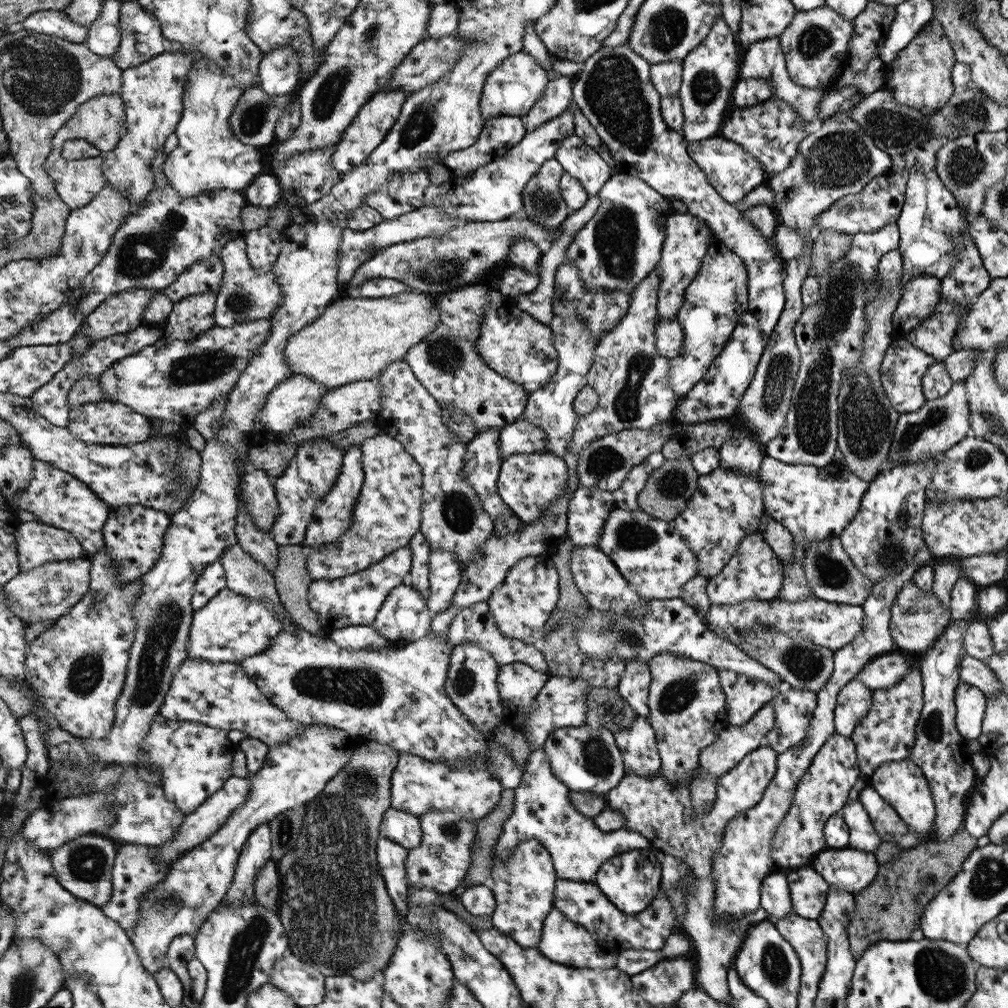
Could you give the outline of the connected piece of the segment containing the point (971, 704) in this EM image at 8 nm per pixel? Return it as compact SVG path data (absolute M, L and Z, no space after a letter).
M961 680L956 688L955 705L958 732L969 741L980 737L987 708L987 699L983 692Z

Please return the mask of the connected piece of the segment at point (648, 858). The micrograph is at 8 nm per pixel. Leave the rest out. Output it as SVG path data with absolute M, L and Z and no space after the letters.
M649 847L629 850L612 857L599 869L593 882L620 911L626 915L636 915L643 913L655 901L662 885L661 880L662 863L657 859L655 849Z

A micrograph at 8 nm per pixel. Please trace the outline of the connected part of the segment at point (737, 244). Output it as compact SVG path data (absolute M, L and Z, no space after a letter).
M626 42L614 48L602 47L598 52L588 57L583 64L584 70L575 77L573 82L573 100L616 159L617 170L620 173L636 175L636 178L643 179L644 182L649 183L660 194L668 198L676 197L683 200L687 204L688 213L706 222L713 231L716 240L731 247L736 254L742 255L746 259L748 273L750 273L748 282L749 312L759 319L763 329L763 337L769 340L771 334L778 328L779 318L785 309L785 290L782 290L782 270L785 270L785 266L782 266L782 258L778 258L774 242L771 243L757 228L752 226L750 220L738 211L735 205L729 203L715 190L705 171L701 170L695 159L691 157L690 143L680 132L672 130L667 125L662 115L662 95L651 79L651 64L632 49L630 43Z

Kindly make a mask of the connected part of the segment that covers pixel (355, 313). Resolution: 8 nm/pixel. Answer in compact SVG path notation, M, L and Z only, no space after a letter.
M410 291L388 298L343 298L327 306L327 312L318 320L291 336L287 362L293 374L309 376L329 389L376 379L392 362L403 360L439 322L435 298L427 293Z

